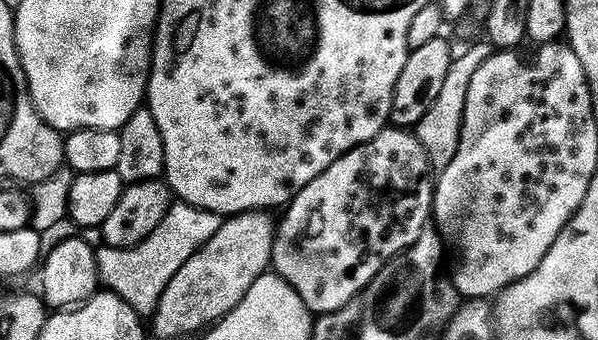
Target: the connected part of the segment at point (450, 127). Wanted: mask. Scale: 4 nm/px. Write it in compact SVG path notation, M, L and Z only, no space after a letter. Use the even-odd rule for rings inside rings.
M470 42L466 46L470 46L466 51L459 52L458 50L452 56L450 68L447 69L447 77L444 78L439 93L436 94L430 107L423 113L422 119L415 126L415 134L419 137L419 141L427 153L429 166L437 173L441 172L451 162L451 157L455 157L455 149L459 149L467 85L471 85L471 77L475 77L475 69L479 69L479 65L483 65L483 61L487 61L487 57L493 54L495 50L494 44L477 42Z

